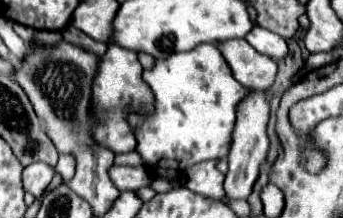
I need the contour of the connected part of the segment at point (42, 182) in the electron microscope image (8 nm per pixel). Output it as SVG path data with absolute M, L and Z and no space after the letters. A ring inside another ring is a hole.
M32 163L22 173L22 187L24 187L24 191L32 193L38 199L38 197L44 195L44 191L50 185L52 177L54 177L52 167L48 167L44 163Z

